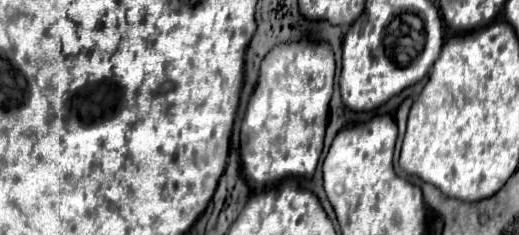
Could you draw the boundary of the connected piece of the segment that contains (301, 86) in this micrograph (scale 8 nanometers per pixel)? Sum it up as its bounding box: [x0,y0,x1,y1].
[241,40,335,184]

